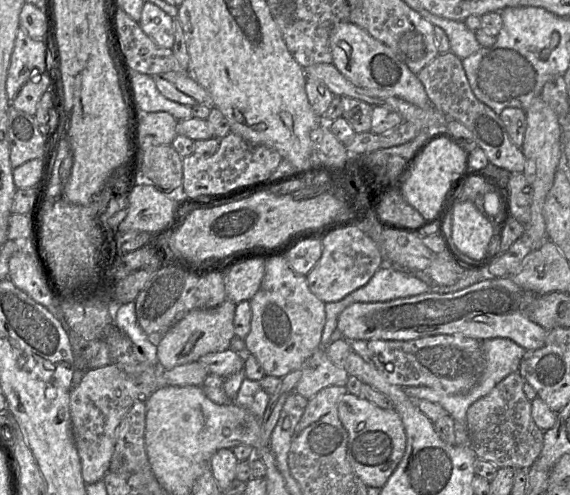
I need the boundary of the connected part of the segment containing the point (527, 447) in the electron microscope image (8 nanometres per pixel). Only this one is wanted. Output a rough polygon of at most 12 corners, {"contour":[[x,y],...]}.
{"contour":[[514,372],[467,410],[470,446],[527,471],[544,431]]}

